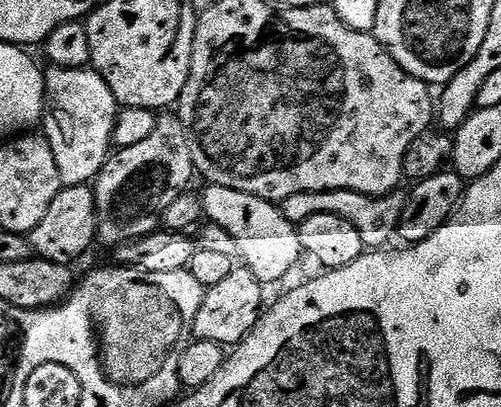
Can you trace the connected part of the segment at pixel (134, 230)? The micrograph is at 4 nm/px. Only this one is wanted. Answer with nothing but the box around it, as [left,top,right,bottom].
[96,113,192,248]

